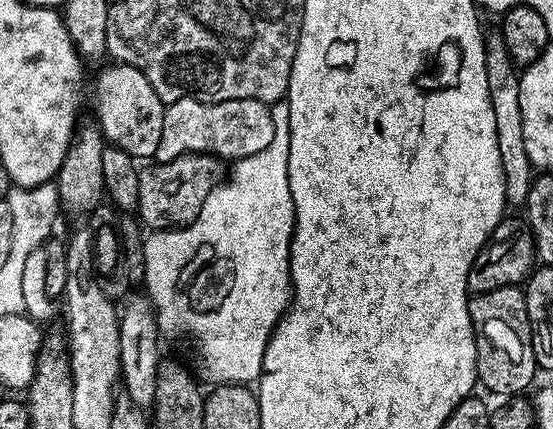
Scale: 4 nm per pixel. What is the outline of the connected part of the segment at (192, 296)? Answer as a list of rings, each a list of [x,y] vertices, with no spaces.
[[[279,101],[270,107],[270,116],[274,126],[274,136],[271,143],[260,153],[252,153],[248,157],[237,160],[233,164],[234,172],[229,172],[228,178],[221,185],[212,188],[208,197],[202,203],[202,207],[196,212],[192,222],[184,227],[175,227],[165,231],[151,230],[144,239],[144,291],[149,296],[151,305],[157,315],[158,329],[163,336],[178,339],[181,335],[190,334],[194,343],[198,346],[198,359],[202,362],[202,375],[210,382],[210,385],[223,383],[241,383],[243,385],[257,384],[262,376],[264,365],[264,353],[268,341],[272,337],[274,327],[286,313],[286,308],[292,302],[292,288],[290,285],[290,246],[294,236],[294,206],[292,205],[292,193],[288,185],[288,145],[290,144],[290,126],[288,125],[288,105]]]

